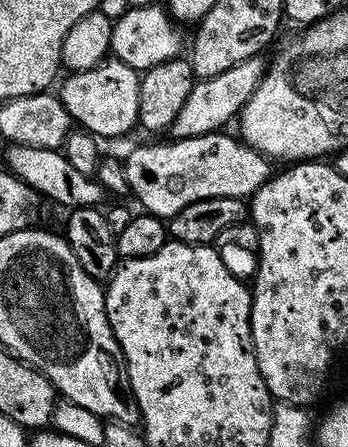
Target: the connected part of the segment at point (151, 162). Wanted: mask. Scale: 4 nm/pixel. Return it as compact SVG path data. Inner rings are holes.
M217 131L197 137L168 139L165 145L138 146L129 157L123 158L131 196L136 196L147 212L161 219L173 217L182 207L198 203L198 199L251 198L270 180L274 169L268 166L271 165L269 158L263 153L226 134Z

